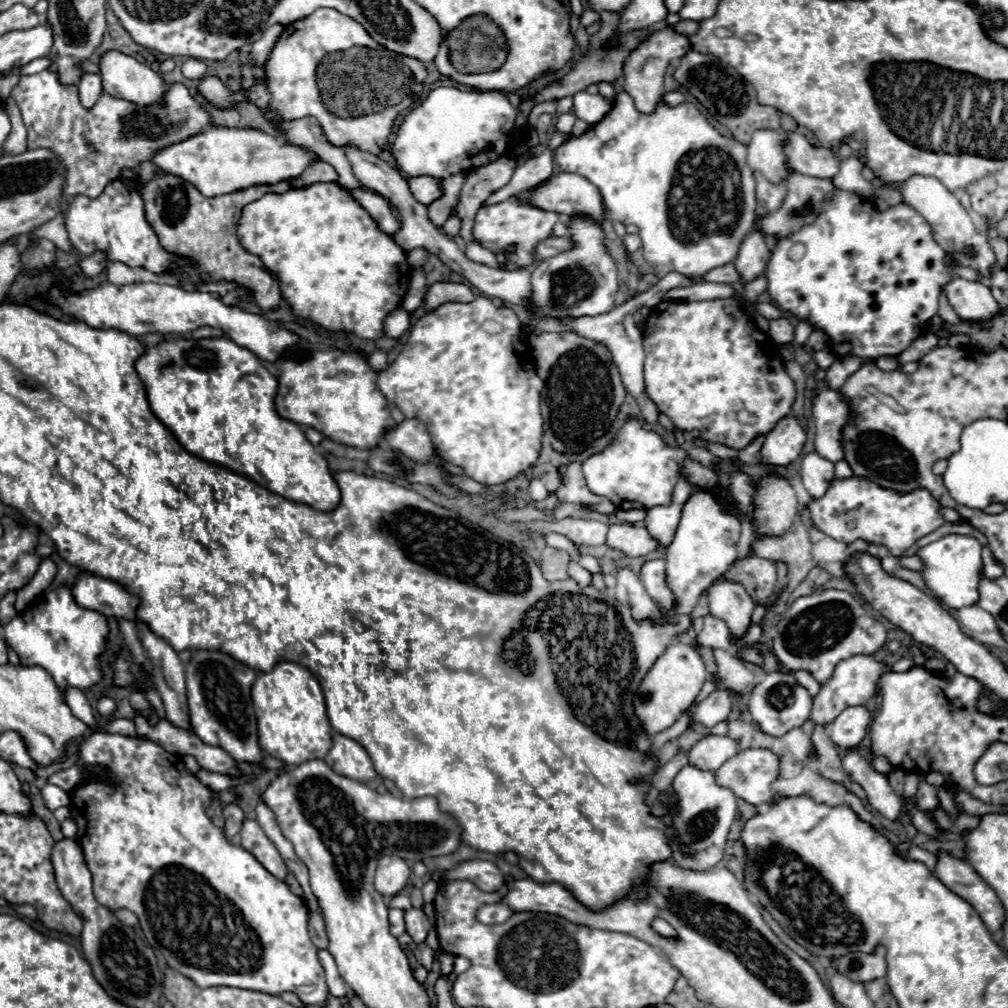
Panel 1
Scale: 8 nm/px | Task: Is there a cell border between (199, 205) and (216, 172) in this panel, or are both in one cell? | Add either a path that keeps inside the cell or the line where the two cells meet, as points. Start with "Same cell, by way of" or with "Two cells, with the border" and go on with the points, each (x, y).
Two cells, with the border (171, 174), (192, 183), (204, 197), (217, 197), (218, 195), (230, 194), (234, 193), (234, 191), (241, 191), (254, 186)

